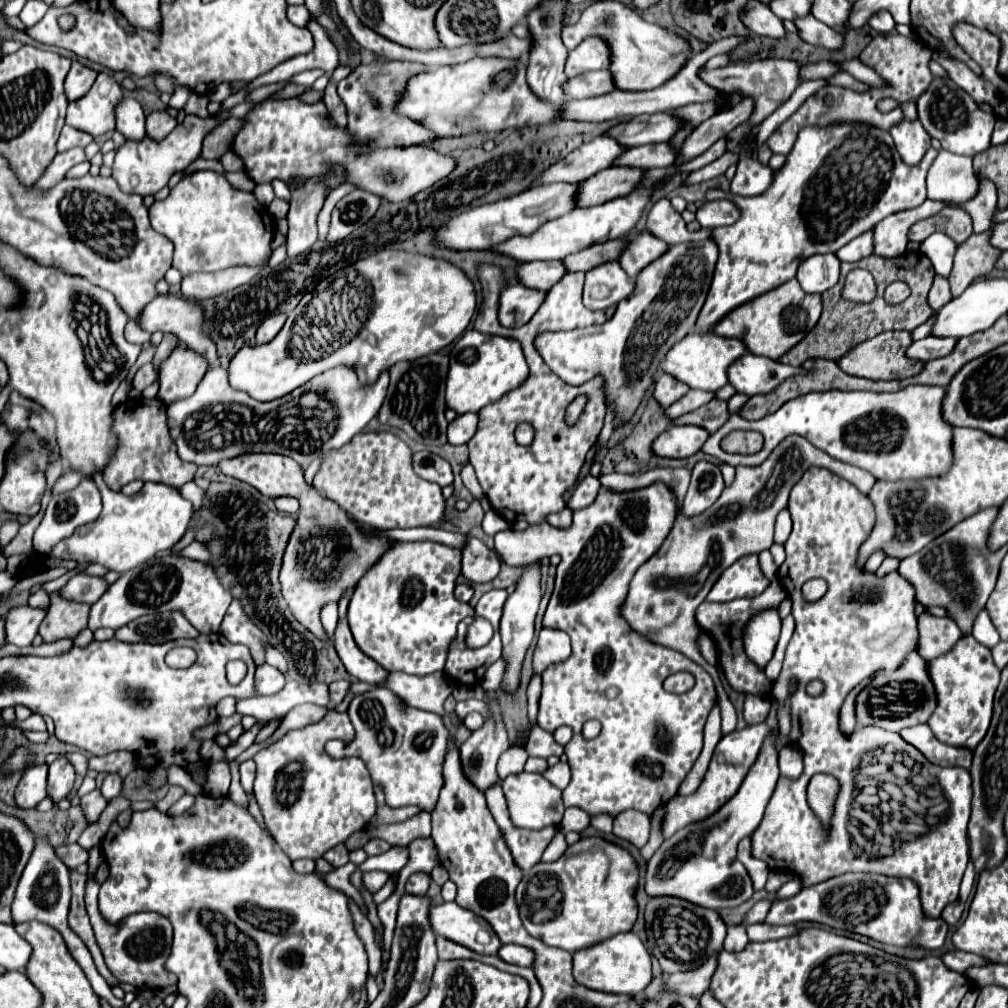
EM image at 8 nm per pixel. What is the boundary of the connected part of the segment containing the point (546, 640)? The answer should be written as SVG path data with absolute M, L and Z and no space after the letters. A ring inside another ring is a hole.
M544 627L538 635L538 645L534 649L534 671L542 673L546 665L564 661L570 655L570 637L552 627Z

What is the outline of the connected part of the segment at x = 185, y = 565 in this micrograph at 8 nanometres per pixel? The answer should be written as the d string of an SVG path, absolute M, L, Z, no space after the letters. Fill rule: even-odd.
M182 555L154 557L126 571L114 585L110 585L110 589L92 605L88 627L92 631L100 627L120 629L148 613L182 611L200 633L218 633L230 601L232 593L220 585L210 565Z

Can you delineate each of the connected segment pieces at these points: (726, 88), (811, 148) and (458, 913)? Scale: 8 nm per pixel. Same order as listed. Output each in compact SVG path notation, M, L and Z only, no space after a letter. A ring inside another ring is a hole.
M764 59L764 61L752 61L752 63L738 63L734 67L726 69L712 69L712 71L702 71L700 77L704 83L710 87L718 89L720 93L740 93L740 95L754 95L754 115L750 119L752 127L762 123L770 113L776 111L780 103L784 103L792 91L800 85L798 81L798 63L788 61L788 59Z
M854 121L834 123L828 127L804 127L798 133L792 151L788 153L786 163L774 173L774 181L764 193L754 197L740 197L732 191L708 189L707 200L732 201L740 211L740 219L732 227L712 229L710 239L716 241L720 257L696 329L700 333L712 331L712 327L734 307L790 281L796 275L798 263L806 259L806 255L836 253L840 247L844 247L858 235L872 231L876 223L880 223L884 217L896 211L914 209L922 205L926 201L926 171L934 155L938 155L938 151L928 149L928 153L918 165L906 165L902 163L890 133L876 129L868 123Z
M442 903L430 909L430 927L438 937L444 937L448 941L454 941L458 945L464 945L480 955L496 955L498 947L502 945L498 935L494 935L494 929L490 923L486 923L482 917L474 915L472 911L462 909L458 903ZM478 931L488 933L486 945L478 943Z

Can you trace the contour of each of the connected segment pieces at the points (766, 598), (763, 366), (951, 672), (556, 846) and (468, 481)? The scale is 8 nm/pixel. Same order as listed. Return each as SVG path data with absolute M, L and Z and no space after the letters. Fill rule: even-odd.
M772 581L764 593L760 593L758 597L751 599L742 598L735 599L728 603L710 603L704 601L701 605L698 605L696 609L696 623L700 625L702 631L710 633L710 637L714 639L716 643L716 649L718 649L718 663L724 671L724 677L726 681L730 683L730 687L738 693L746 693L746 695L768 695L770 693L770 681L764 673L762 667L758 667L754 661L748 659L746 651L744 651L744 629L748 625L748 621L766 611L766 609L778 609L780 603L788 597L786 589L780 585L780 581Z
M744 353L740 359L736 359L728 367L728 383L732 383L732 387L736 387L736 391L752 397L752 395L774 389L786 377L798 375L798 373L806 373L806 371L802 371L798 367L782 365L768 357Z
M964 635L948 653L926 661L926 667L938 699L938 705L928 719L932 733L946 745L972 751L988 731L994 691L1000 681L1000 669L994 665L990 649L980 645L972 635Z
M558 831L554 835L554 839L550 841L550 845L546 847L546 851L542 855L542 861L558 861L566 853L566 849L568 849L568 843L564 839L564 831Z
M470 463L464 465L464 469L462 469L462 481L464 481L466 489L468 489L476 499L482 499L484 491L482 491L482 487L480 487L480 483L478 483L474 467Z

